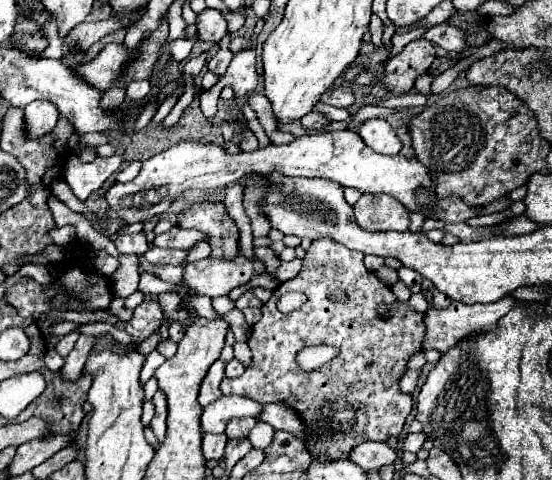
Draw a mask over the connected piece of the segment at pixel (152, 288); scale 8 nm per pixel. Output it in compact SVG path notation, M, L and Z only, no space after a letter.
M144 272L140 276L138 290L145 294L158 295L163 292L174 292L180 284L165 282L154 275Z

